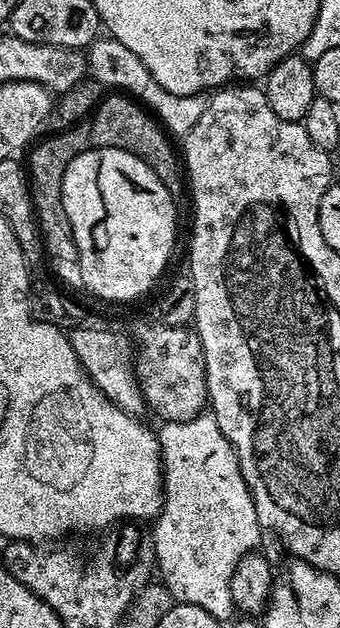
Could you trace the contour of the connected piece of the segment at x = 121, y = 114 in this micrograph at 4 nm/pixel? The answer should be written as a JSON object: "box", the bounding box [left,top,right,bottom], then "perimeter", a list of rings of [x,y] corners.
{"box":[88,94,186,198],"perimeter":[[[128,94],[105,95],[92,113],[90,123],[92,125],[88,128],[88,136],[92,139],[91,147],[126,150],[126,154],[134,154],[134,158],[146,162],[146,166],[150,166],[150,170],[158,174],[158,178],[164,183],[171,196],[180,198],[183,192],[185,195],[186,180],[182,175],[182,164],[178,159],[177,149],[176,152],[172,149],[173,141],[169,133],[143,104]]]}

